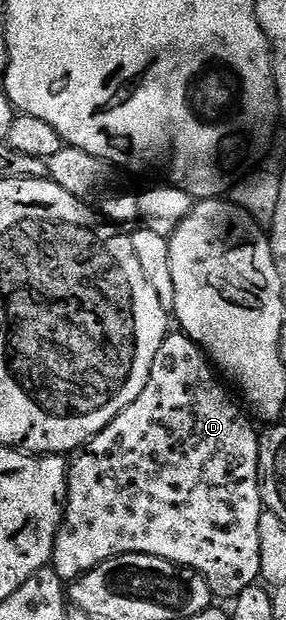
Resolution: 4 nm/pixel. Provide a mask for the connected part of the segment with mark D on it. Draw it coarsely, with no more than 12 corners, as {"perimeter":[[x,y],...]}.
{"perimeter":[[198,343],[66,475],[53,569],[259,581],[260,434]]}

